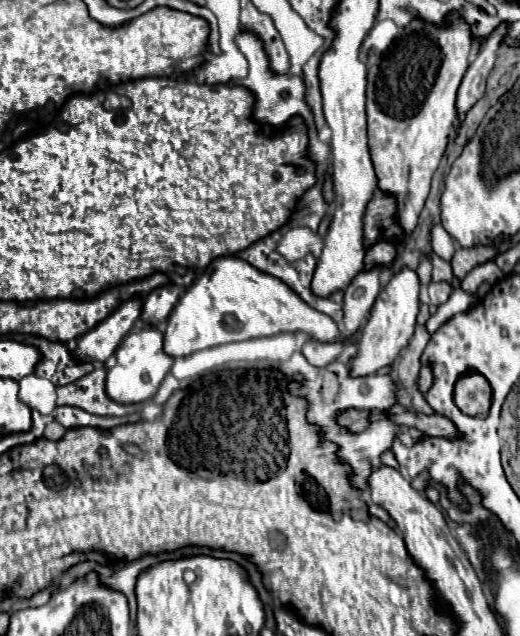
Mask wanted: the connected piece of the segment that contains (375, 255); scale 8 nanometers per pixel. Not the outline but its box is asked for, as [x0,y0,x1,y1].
[364,238,394,270]

